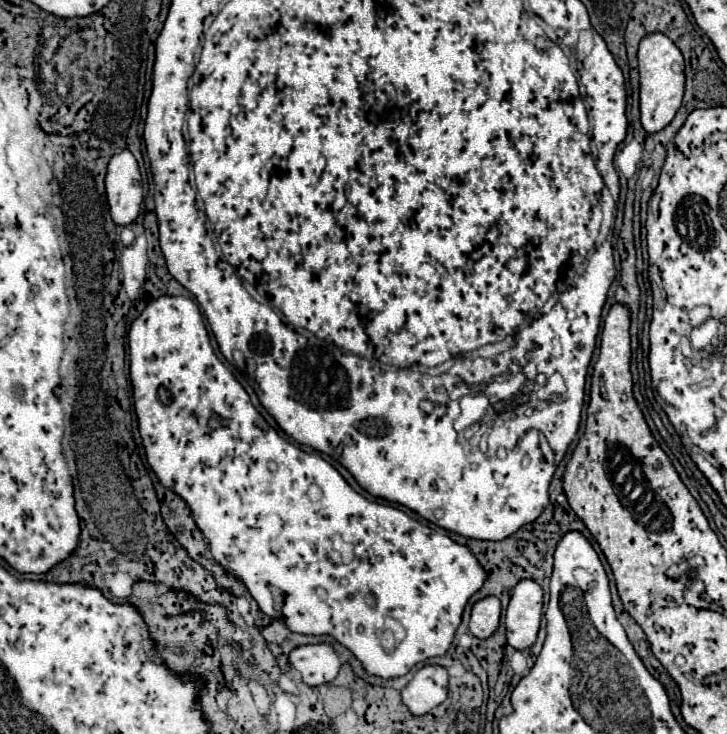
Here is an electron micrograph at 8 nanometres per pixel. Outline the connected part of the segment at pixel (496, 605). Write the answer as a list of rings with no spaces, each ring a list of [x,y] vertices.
[[[489,595],[485,599],[479,599],[471,609],[471,621],[469,621],[471,633],[479,639],[491,637],[499,625],[499,615],[501,615],[501,603],[497,597]]]

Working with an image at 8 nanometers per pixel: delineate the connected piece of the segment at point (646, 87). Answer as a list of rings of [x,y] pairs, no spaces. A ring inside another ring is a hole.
[[[651,33],[641,39],[638,47],[638,71],[641,73],[641,124],[647,133],[657,133],[665,129],[682,105],[685,75],[683,75],[683,55],[677,45],[663,33]]]

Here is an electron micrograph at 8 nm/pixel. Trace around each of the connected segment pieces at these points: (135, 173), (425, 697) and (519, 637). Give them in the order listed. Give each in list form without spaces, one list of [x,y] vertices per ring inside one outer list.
[[[123,149],[113,155],[107,165],[105,175],[107,187],[107,203],[111,211],[111,219],[117,225],[129,225],[137,219],[143,203],[143,187],[137,159],[131,151]]]
[[[441,665],[421,667],[401,691],[403,703],[413,715],[423,715],[447,699],[447,669]]]
[[[523,579],[513,587],[505,613],[507,643],[515,649],[527,649],[535,643],[543,609],[543,591],[533,579]]]

